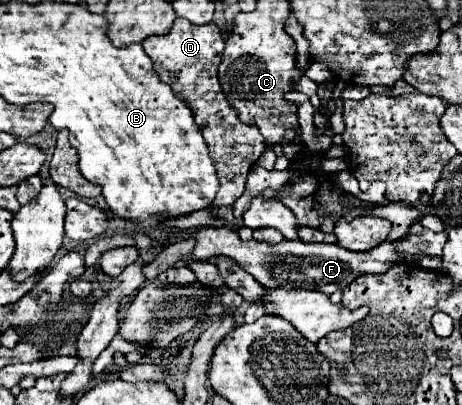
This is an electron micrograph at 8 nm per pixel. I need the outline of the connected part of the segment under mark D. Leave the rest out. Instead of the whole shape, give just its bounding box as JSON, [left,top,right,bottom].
[141,18,265,208]

